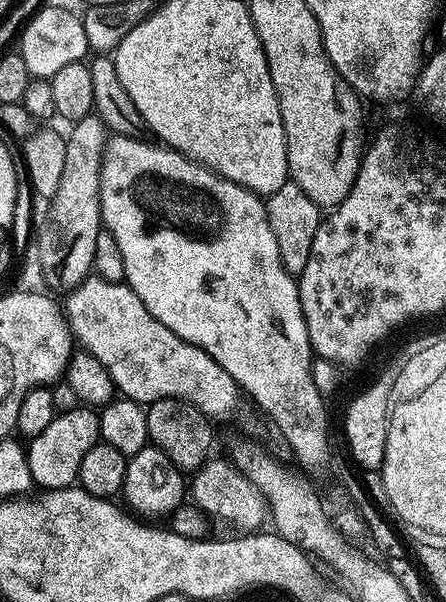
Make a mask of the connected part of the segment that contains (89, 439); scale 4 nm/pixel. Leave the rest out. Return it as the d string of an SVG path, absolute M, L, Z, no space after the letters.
M76 408L56 413L49 428L45 428L41 436L30 439L26 447L32 483L36 487L43 486L44 491L65 490L76 485L81 460L85 460L85 452L89 452L89 448L93 448L98 441L99 416L94 409Z

